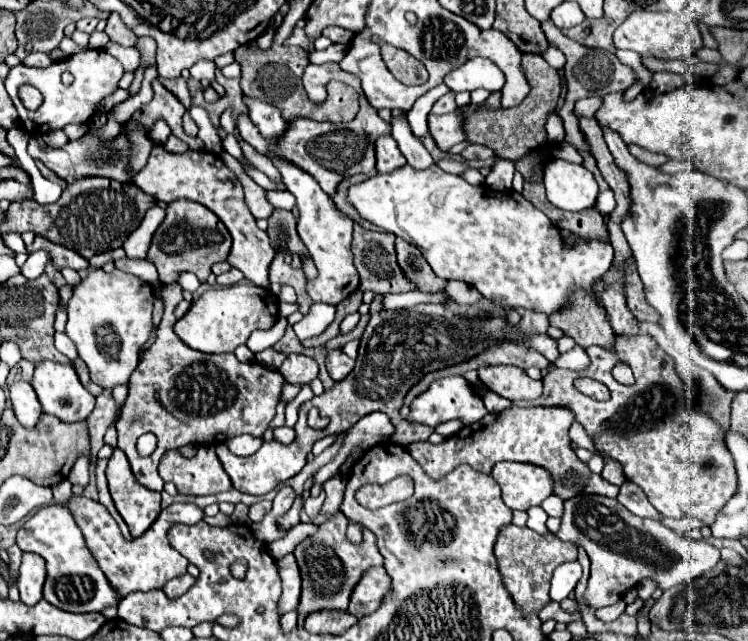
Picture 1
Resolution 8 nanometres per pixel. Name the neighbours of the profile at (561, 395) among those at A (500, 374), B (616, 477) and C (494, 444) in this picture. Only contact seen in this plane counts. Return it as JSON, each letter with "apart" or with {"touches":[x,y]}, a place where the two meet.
{"A":{"touches":[536,397]},"B":{"touches":[615,461]},"C":{"touches":[548,406]}}

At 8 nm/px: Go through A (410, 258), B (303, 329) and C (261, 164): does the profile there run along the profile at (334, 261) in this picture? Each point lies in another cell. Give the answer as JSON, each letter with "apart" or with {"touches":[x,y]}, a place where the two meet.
{"A":"apart","B":{"touches":[325,301]},"C":{"touches":[275,166]}}

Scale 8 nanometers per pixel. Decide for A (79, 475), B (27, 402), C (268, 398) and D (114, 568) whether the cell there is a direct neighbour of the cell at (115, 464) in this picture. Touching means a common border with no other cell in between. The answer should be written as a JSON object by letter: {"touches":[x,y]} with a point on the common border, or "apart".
{"A":"apart","B":"apart","C":{"touches":[133,472]},"D":{"touches":[148,527]}}

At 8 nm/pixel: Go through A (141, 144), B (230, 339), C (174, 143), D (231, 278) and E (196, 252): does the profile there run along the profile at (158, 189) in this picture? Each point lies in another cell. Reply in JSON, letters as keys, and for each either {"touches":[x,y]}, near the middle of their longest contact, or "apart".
{"A":{"touches":[144,163]},"B":{"touches":[256,285]},"C":{"touches":[172,151]},"D":{"touches":[240,270]},"E":{"touches":[213,213]}}

